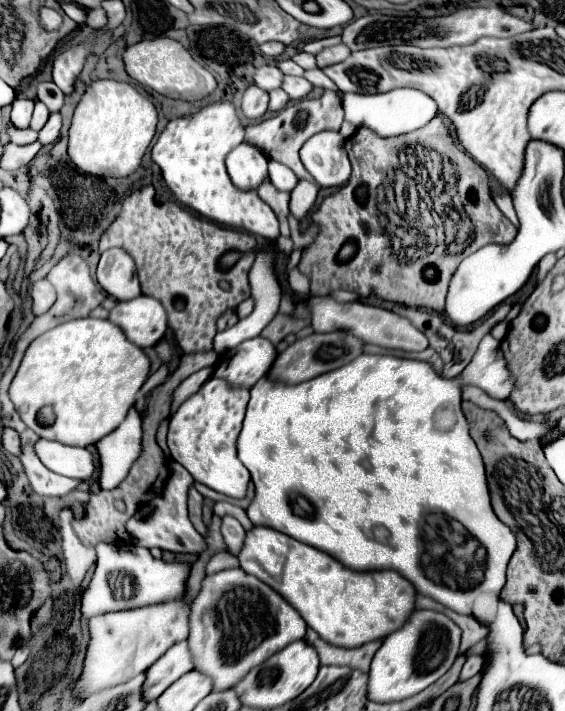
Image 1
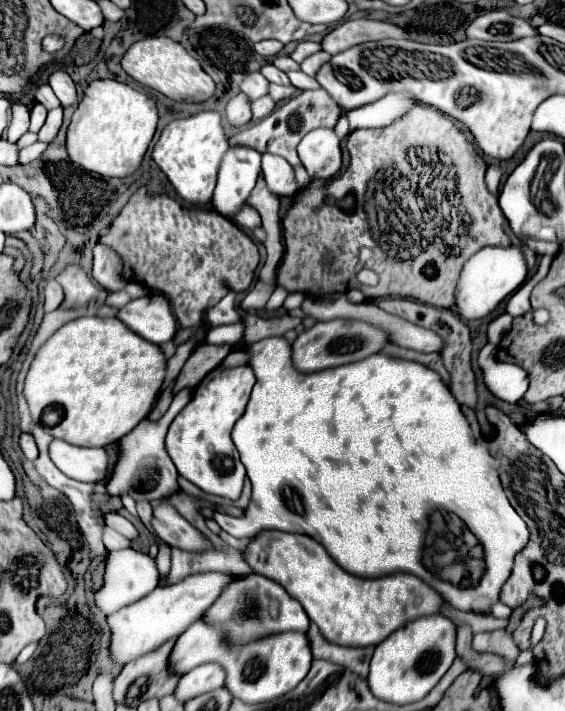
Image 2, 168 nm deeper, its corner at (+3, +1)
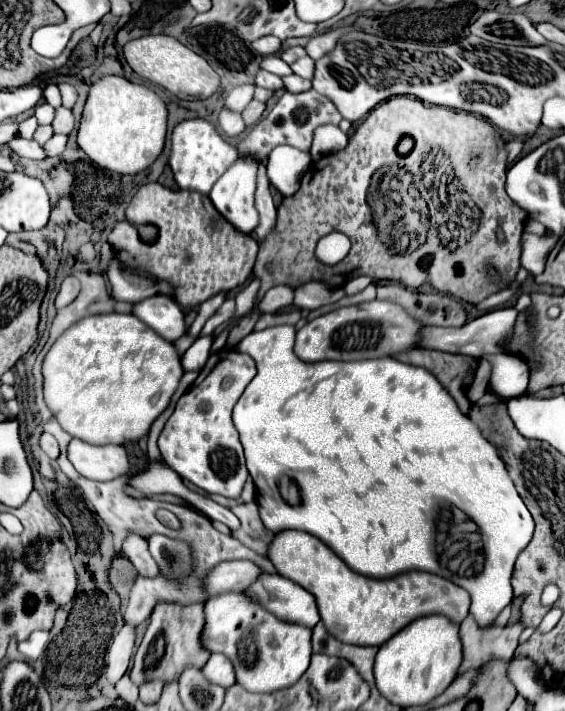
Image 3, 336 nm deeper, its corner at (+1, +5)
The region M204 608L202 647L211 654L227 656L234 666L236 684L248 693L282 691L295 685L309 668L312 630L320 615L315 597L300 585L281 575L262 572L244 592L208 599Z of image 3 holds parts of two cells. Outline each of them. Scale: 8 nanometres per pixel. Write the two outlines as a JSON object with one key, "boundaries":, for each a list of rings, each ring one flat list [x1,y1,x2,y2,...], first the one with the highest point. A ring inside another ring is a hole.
{"boundaries":[[[262,572,244,592,252,603,276,615,280,621,298,623,311,630,320,622,315,597,281,575]],[[245,592,218,595,205,602,205,624,200,640,206,651,227,656,234,666,236,684,248,693,271,694,291,687,309,668,312,654,310,627,280,621,247,598]]]}

